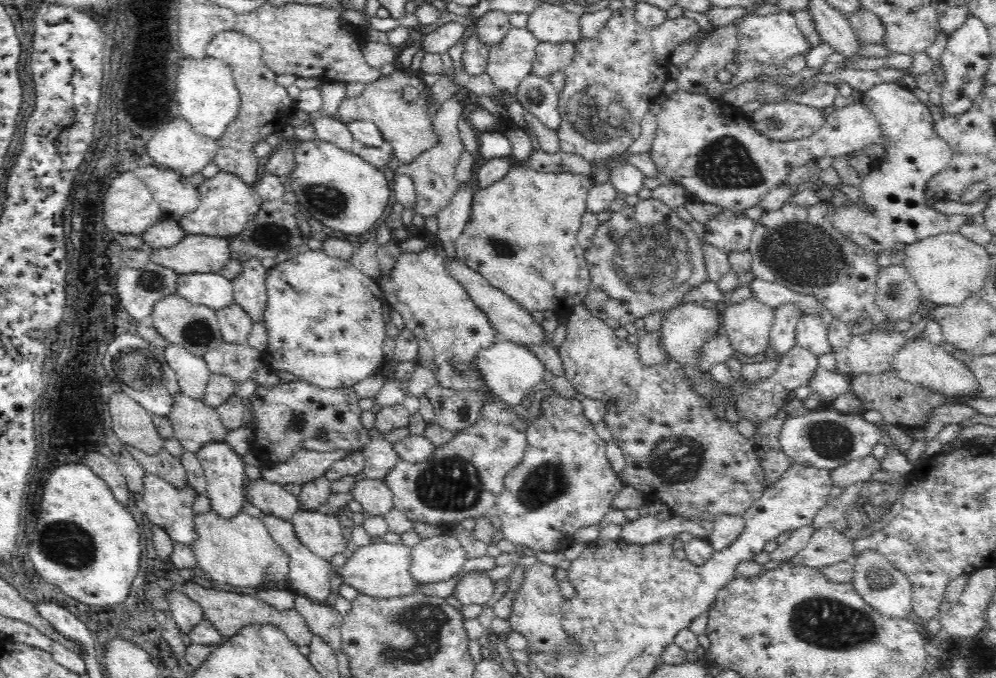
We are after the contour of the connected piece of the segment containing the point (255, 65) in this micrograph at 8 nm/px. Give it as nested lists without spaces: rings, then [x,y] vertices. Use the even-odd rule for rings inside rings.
[[[234,29],[220,32],[206,46],[206,54],[223,60],[232,69],[241,98],[236,120],[228,126],[226,134],[216,141],[218,150],[213,161],[222,172],[234,173],[246,184],[253,185],[258,176],[258,157],[254,153],[254,146],[264,142],[270,134],[275,134],[276,120],[291,116],[296,109],[296,100],[289,96],[286,88],[276,85],[277,74],[264,63],[263,47],[253,38]]]

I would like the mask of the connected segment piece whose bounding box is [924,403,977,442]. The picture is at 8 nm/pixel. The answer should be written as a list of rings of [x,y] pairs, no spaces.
[[[946,404],[937,407],[930,415],[925,428],[924,439],[930,442],[937,437],[937,434],[950,424],[959,425],[964,420],[970,420],[977,415],[977,411],[964,404]]]

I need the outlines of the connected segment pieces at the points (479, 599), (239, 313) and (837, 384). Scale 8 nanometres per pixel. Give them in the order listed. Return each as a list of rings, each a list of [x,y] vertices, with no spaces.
[[[469,572],[455,586],[454,596],[464,604],[489,604],[494,590],[494,582],[488,575]]]
[[[232,302],[226,308],[218,308],[216,314],[223,342],[247,344],[254,323],[239,304]]]
[[[816,368],[808,386],[826,406],[836,398],[843,396],[850,389],[849,378],[838,372],[830,372],[823,368]]]

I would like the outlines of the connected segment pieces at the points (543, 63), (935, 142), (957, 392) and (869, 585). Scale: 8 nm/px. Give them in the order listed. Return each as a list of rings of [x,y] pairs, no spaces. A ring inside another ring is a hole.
[[[540,42],[535,51],[531,74],[549,81],[556,72],[565,71],[573,62],[575,43]]]
[[[896,82],[877,84],[863,92],[860,100],[882,127],[887,156],[883,163],[873,163],[870,172],[860,177],[858,189],[871,211],[863,212],[852,202],[848,206],[835,208],[835,212],[828,216],[833,228],[876,256],[885,250],[892,254],[896,251],[894,246],[897,242],[909,245],[929,236],[958,233],[968,215],[938,214],[933,206],[926,205],[924,191],[928,180],[942,169],[948,168],[954,155],[950,145],[935,134],[935,121],[928,104],[922,103],[911,89]]]
[[[914,339],[906,342],[906,346],[892,356],[890,368],[894,369],[898,378],[903,381],[928,388],[950,399],[973,398],[978,392],[978,379],[974,377],[974,373],[952,353],[930,341]]]
[[[864,550],[852,559],[854,576],[851,580],[855,591],[885,618],[906,618],[912,612],[912,585],[904,572],[894,568],[890,561],[878,551]]]

